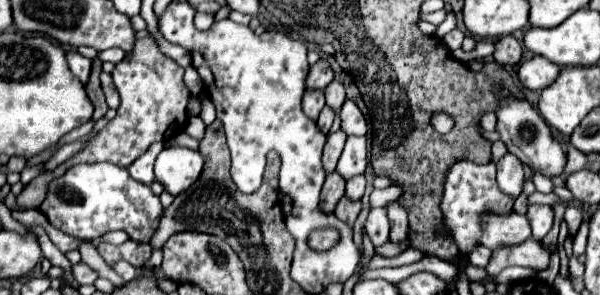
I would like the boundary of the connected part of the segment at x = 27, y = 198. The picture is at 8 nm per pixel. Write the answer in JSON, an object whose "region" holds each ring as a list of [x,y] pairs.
{"region":[[[146,36],[142,40],[136,40],[130,56],[126,56],[122,62],[116,64],[112,78],[116,84],[116,90],[120,94],[120,108],[118,114],[102,128],[86,146],[84,152],[78,156],[70,158],[68,162],[60,164],[54,172],[44,172],[36,176],[18,196],[18,204],[26,208],[38,208],[42,200],[46,198],[46,184],[50,184],[52,178],[62,176],[68,168],[76,164],[92,164],[92,162],[112,162],[122,168],[128,168],[138,156],[142,156],[152,142],[164,142],[176,136],[186,128],[188,122],[188,100],[190,100],[190,90],[186,88],[184,80],[184,68],[180,68],[174,60],[164,56],[156,42]]]}

